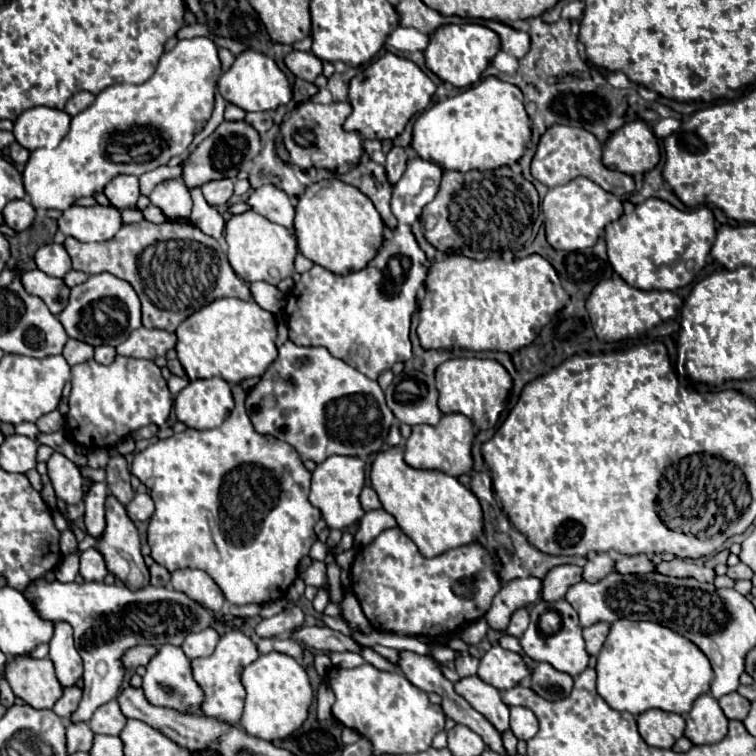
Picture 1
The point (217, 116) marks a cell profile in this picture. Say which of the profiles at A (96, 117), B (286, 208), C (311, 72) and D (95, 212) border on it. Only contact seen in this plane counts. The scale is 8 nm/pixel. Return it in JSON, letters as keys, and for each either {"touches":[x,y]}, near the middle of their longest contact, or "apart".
{"A":{"touches":[205,123]},"B":"apart","C":"apart","D":"apart"}

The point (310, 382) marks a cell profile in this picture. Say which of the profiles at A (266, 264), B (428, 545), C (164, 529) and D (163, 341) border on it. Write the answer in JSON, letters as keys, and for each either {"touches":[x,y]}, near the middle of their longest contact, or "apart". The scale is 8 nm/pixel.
{"A":"apart","B":{"touches":[381,451]},"C":{"touches":[269,434]},"D":"apart"}

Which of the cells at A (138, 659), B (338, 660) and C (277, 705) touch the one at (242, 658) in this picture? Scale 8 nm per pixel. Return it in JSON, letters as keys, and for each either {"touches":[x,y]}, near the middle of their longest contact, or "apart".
{"A":"apart","B":"apart","C":{"touches":[244,689]}}

